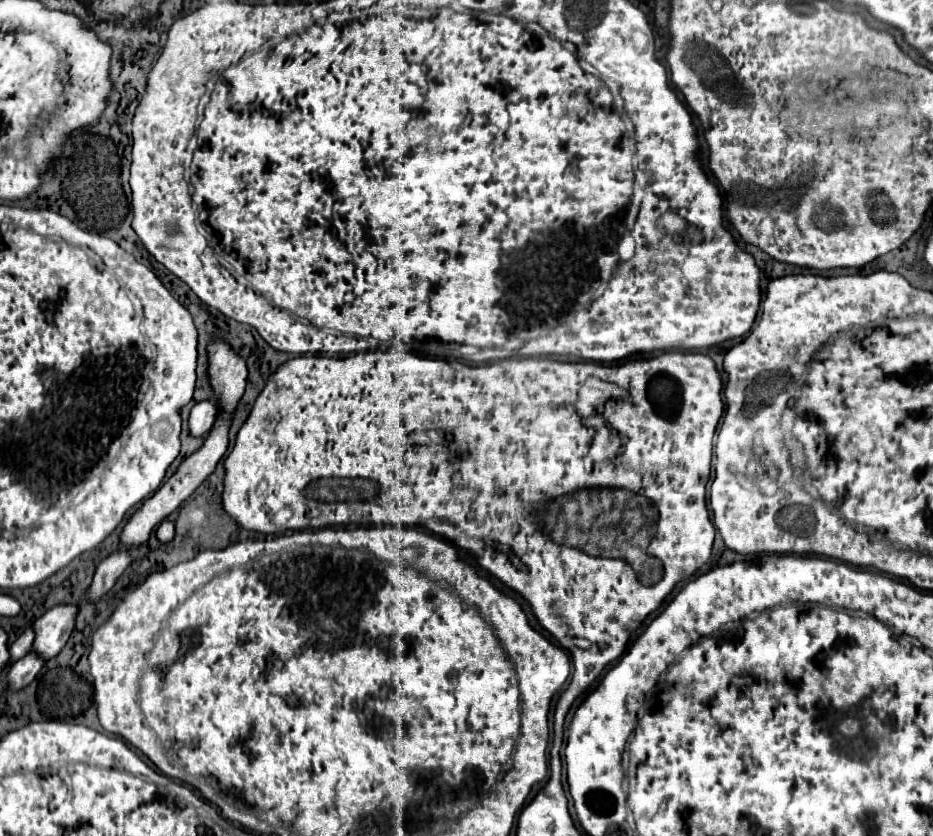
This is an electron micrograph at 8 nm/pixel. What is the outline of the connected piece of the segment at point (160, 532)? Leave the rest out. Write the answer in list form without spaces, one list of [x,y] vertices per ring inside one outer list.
[[[164,520],[158,528],[156,528],[156,538],[164,544],[164,542],[170,542],[174,538],[174,522],[168,522]]]

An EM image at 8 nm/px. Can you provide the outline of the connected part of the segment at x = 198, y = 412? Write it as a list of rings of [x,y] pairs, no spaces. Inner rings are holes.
[[[204,400],[204,402],[198,402],[192,412],[190,412],[190,418],[188,418],[188,434],[190,436],[204,436],[206,432],[210,432],[210,428],[214,426],[214,420],[216,420],[216,406],[210,402],[210,400]]]

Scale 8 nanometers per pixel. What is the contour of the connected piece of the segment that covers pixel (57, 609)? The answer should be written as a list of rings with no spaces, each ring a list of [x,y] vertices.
[[[64,604],[64,606],[54,606],[44,616],[40,616],[34,622],[34,634],[36,634],[32,644],[34,654],[44,656],[46,660],[60,654],[60,650],[66,646],[72,634],[76,614],[78,608],[74,608],[74,604]]]

